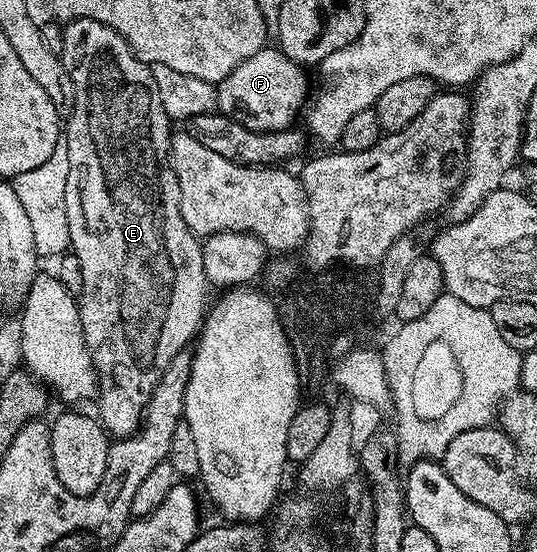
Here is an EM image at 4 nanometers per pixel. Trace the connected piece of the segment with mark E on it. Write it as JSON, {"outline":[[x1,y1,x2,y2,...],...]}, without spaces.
{"outline":[[71,20,64,25,63,28,63,50,59,54,63,66,67,70,67,74,71,74,71,82,75,86,75,106,73,113,67,117,67,123,64,125,63,133,67,138,68,167,67,184,66,184,66,210,67,210,67,228,70,230,70,245,72,255,79,258,79,266,83,266,83,290,79,293,79,307,81,310,81,321,83,322,83,334,87,342,87,350,91,354,91,362,97,371,97,395,95,397,95,405,97,404,96,415,102,424,105,425,105,431,113,438,124,438,132,436,141,426,142,420,145,418,145,408,149,405,153,391,157,389,157,383,163,378,163,372,167,370,167,366,171,366,171,358,175,358,175,354,186,351,194,343,195,337,200,333,203,327,203,321,207,316,207,300,205,304,205,288,207,289,207,281,205,279,205,271,203,270,203,250,201,249,202,241,187,226,185,215,181,212,181,199,179,198,179,182,175,178,175,170,173,169,173,161,171,159,171,121,163,110,163,102,159,98,159,86,153,77,152,67,144,64,135,53,130,50,129,43,124,40,115,30,111,30,107,26,103,26,103,22,95,22,94,20]]}

